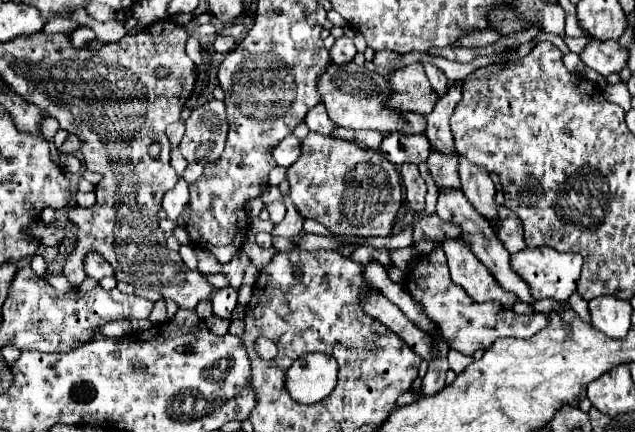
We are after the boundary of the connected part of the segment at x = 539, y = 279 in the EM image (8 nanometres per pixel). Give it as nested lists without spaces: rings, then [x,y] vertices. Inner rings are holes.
[[[540,246],[540,248],[526,248],[526,250],[512,254],[510,266],[520,274],[520,278],[524,278],[528,282],[528,286],[532,288],[532,296],[536,300],[554,298],[554,300],[566,302],[576,292],[582,258],[580,258],[580,254],[564,254],[564,252],[556,252],[548,246]]]

